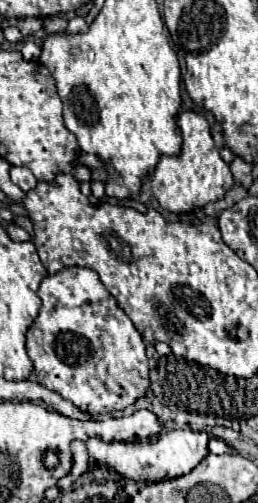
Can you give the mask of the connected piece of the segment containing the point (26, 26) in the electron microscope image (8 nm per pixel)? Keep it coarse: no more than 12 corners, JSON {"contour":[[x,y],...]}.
{"contour":[[39,17],[20,19],[18,29],[24,37],[43,27]]}

